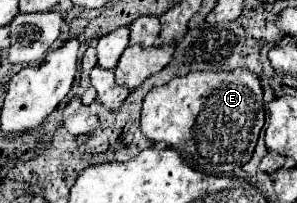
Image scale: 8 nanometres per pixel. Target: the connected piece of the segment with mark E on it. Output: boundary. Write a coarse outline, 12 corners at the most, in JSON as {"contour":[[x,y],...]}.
{"contour":[[244,68],[146,94],[140,130],[198,172],[250,160],[262,86]]}

